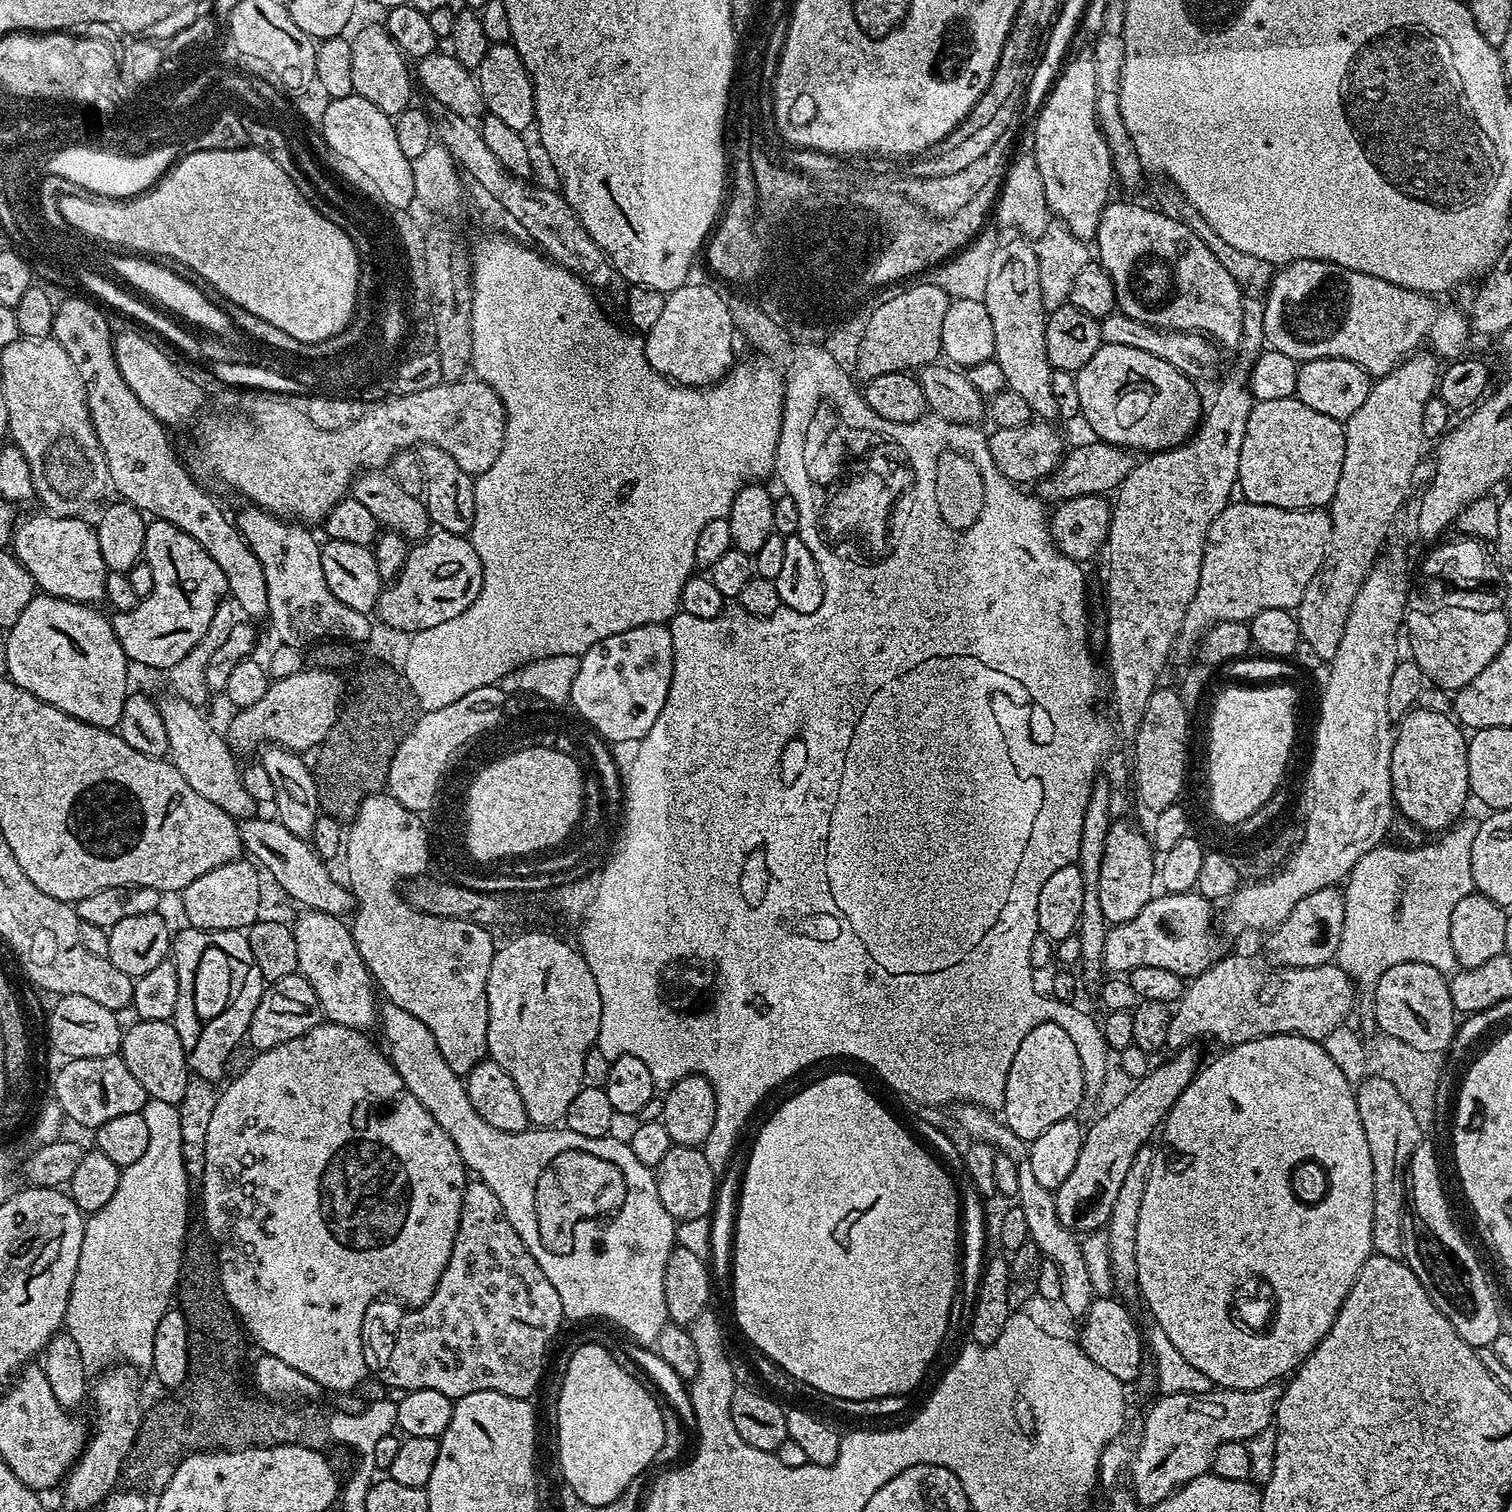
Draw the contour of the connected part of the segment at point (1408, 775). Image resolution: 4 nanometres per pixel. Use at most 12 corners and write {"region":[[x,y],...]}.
{"region":[[1446,713],[1399,721],[1390,778],[1409,825],[1440,834],[1470,800],[1468,741]]}

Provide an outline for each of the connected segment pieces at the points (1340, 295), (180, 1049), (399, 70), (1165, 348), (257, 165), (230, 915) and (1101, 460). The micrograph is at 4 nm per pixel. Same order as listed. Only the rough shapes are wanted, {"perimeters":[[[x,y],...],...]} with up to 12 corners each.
{"perimeters":[[[1296,260],[1264,340],[1372,378],[1425,346],[1459,357],[1469,317],[1435,295]],[[167,1020],[132,1022],[118,1055],[142,1090],[177,1106],[190,1073]],[[387,28],[350,43],[353,93],[393,118],[413,103],[409,61]],[[1113,310],[1104,343],[1146,350],[1193,382],[1217,379],[1221,349],[1202,332],[1155,328]],[[192,150],[83,237],[168,252],[299,342],[353,321],[358,247],[270,154]],[[251,861],[215,867],[181,893],[186,924],[246,930],[261,915]],[[1093,439],[1035,485],[1055,506],[1115,493],[1138,462]]]}

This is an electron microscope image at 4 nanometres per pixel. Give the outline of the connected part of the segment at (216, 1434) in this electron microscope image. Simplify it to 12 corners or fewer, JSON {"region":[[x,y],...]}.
{"region":[[189,1235],[174,1293],[188,1376],[143,1417],[127,1487],[201,1450],[327,1449],[325,1413],[244,1389],[242,1325],[213,1245]]}

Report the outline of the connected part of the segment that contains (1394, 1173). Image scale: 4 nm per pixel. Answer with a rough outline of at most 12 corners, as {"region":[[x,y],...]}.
{"region":[[1393,1083],[1354,1088],[1374,1162],[1372,1251],[1404,1260],[1422,1127]]}

